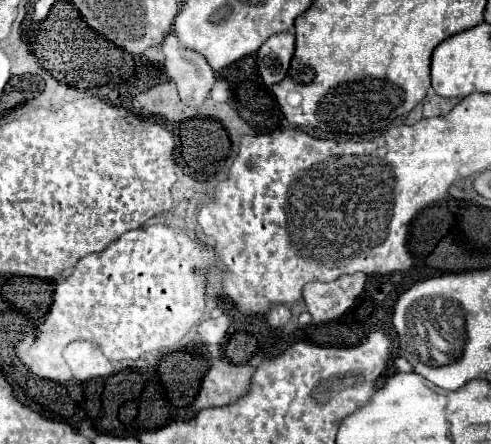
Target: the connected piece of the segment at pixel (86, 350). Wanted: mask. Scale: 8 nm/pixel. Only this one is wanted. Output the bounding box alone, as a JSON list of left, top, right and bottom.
[64,340,114,380]

